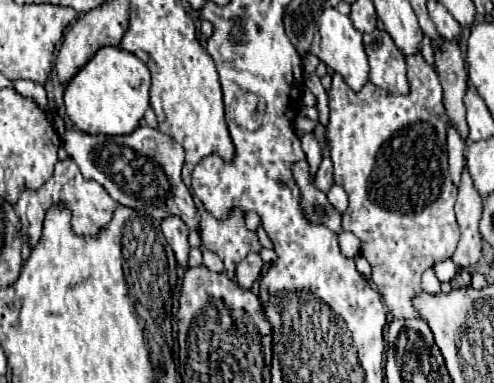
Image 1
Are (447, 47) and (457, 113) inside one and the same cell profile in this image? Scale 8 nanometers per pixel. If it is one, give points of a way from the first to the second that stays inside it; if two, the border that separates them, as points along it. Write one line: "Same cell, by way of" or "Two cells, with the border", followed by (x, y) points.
Same cell, by way of (459, 76)

